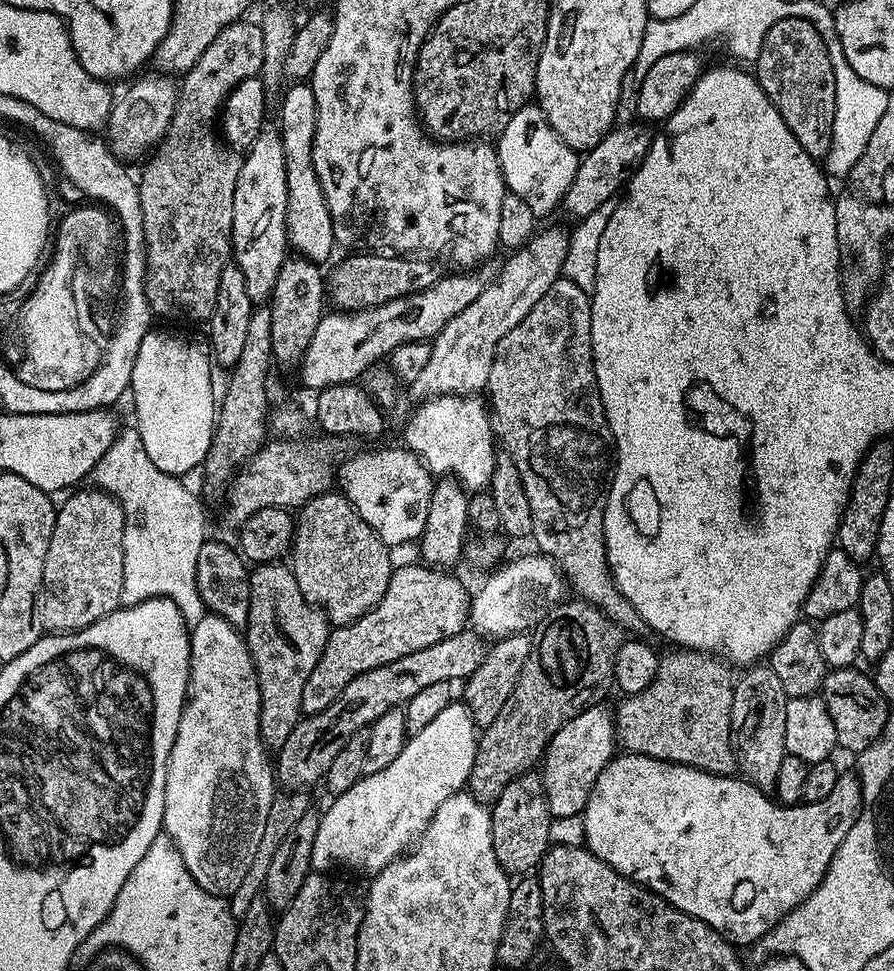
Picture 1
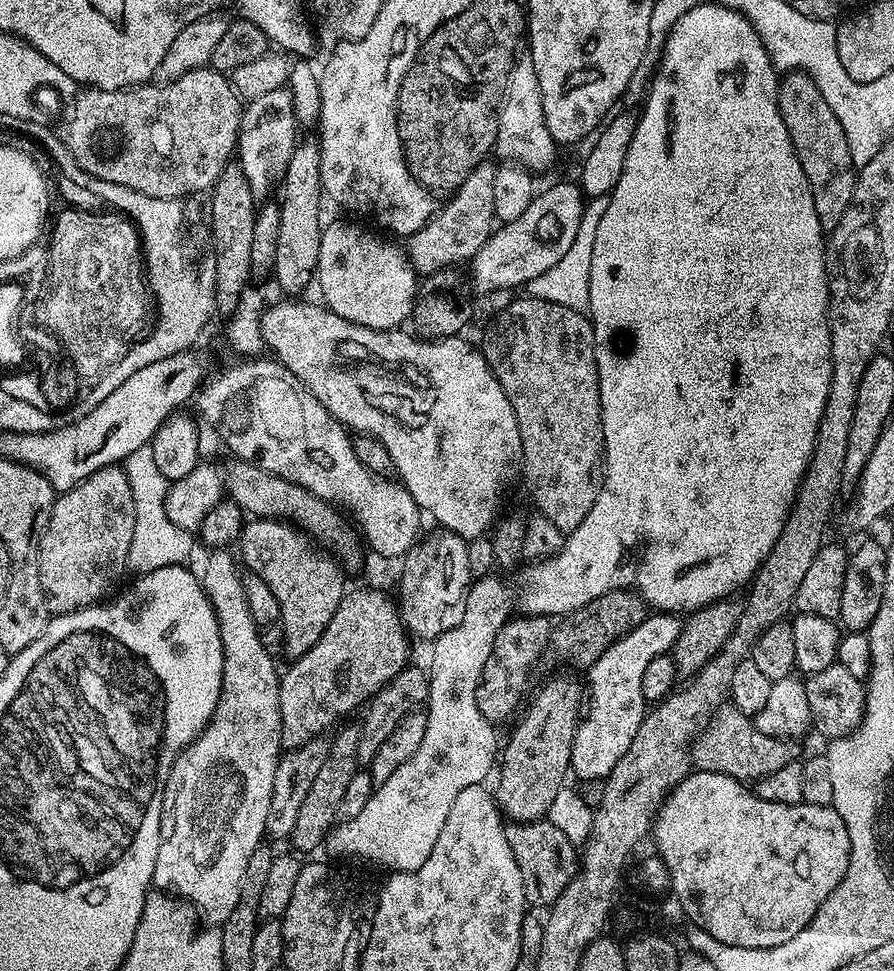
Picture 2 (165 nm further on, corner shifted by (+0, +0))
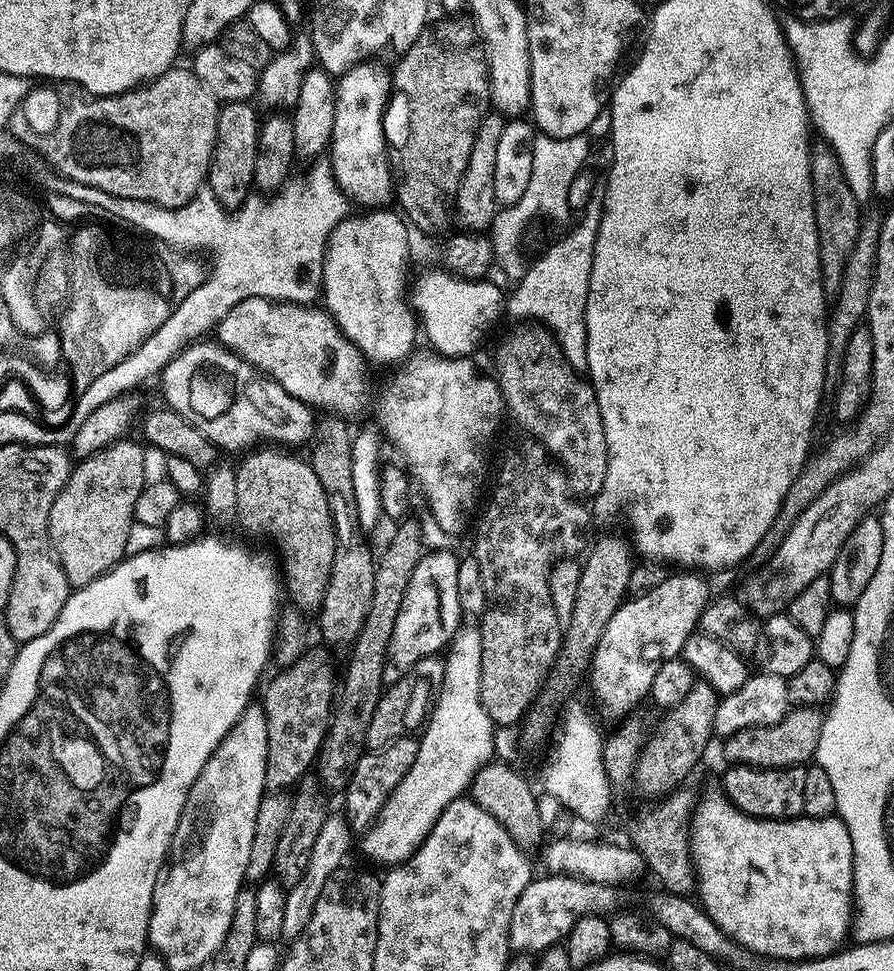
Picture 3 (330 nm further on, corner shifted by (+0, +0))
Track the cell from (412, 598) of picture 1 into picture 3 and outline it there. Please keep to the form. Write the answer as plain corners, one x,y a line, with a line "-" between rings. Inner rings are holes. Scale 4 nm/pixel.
308,654
294,662
288,668
280,668
277,676
265,683
262,707
266,714
266,778
265,785
272,790
288,790
299,785
303,776
317,763
321,744
328,732
330,717
334,709
334,690
332,694
332,676
328,673
328,664
313,654

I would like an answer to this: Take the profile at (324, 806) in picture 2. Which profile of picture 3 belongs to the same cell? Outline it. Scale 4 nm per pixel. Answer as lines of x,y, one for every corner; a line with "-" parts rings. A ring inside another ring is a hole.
410,514
397,523
397,528
381,558
377,559
374,597
371,599
370,610
367,611
366,622
359,632
359,638
351,645
350,660
344,674
342,692
333,709
328,725
328,732
321,744
317,757
319,779
323,785
343,790
347,788
353,768
362,757
366,745
365,731
369,729
374,716
374,709
384,691
384,668
386,669
389,640
393,636
394,624
397,622
398,611
405,597
406,586
410,575
425,553
423,525
419,515

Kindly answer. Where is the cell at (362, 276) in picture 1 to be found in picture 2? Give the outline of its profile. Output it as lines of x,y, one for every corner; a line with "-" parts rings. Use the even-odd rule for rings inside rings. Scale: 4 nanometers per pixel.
491,162
479,164
474,170
470,170
470,174
466,178
466,182
462,182
462,186
456,189
452,200
448,205
437,207
436,213
426,222
426,226
422,226
422,230
418,230
414,235
407,237
406,251
408,261
412,263
412,267
417,273
427,274
437,272
443,268
456,268
460,263
471,261
473,256
478,254
478,250
482,250
485,242
491,238
494,231
494,174
497,165

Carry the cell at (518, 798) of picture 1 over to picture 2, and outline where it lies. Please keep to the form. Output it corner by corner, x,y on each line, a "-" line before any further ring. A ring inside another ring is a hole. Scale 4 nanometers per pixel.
560,672
557,676
552,676
536,693
527,701
522,715
515,721
516,729
508,736
508,745
503,745
502,751
498,756
498,772
500,768
500,777
496,780
494,795
497,804
500,805
501,813
509,821
517,824
529,824
535,820
543,820
547,817
550,810
550,804
558,790
565,787
566,780
564,775
569,775
572,763
570,762
570,750
576,726
582,716
582,680
575,676
577,673

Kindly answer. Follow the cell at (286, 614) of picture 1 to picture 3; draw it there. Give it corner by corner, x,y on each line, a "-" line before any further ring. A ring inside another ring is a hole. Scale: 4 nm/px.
266,446
270,448
253,447
251,450
243,453
244,461
241,464
235,465
236,470
236,489
238,490
238,498
236,499
236,512
240,520
244,524
249,524
256,532
269,532
274,539
280,543
281,548
284,550
284,564
286,566
286,592
292,595
292,600
296,603
295,607
300,610
307,610
306,608
319,609
322,598
326,594
326,586
330,578
330,566
334,564
334,550
336,549
336,535
332,529
332,519
330,518
330,506
326,502
326,490
322,490
322,482
318,482
318,474
314,474
311,463
307,459
304,460
300,456
295,456
295,451
285,450
280,446

